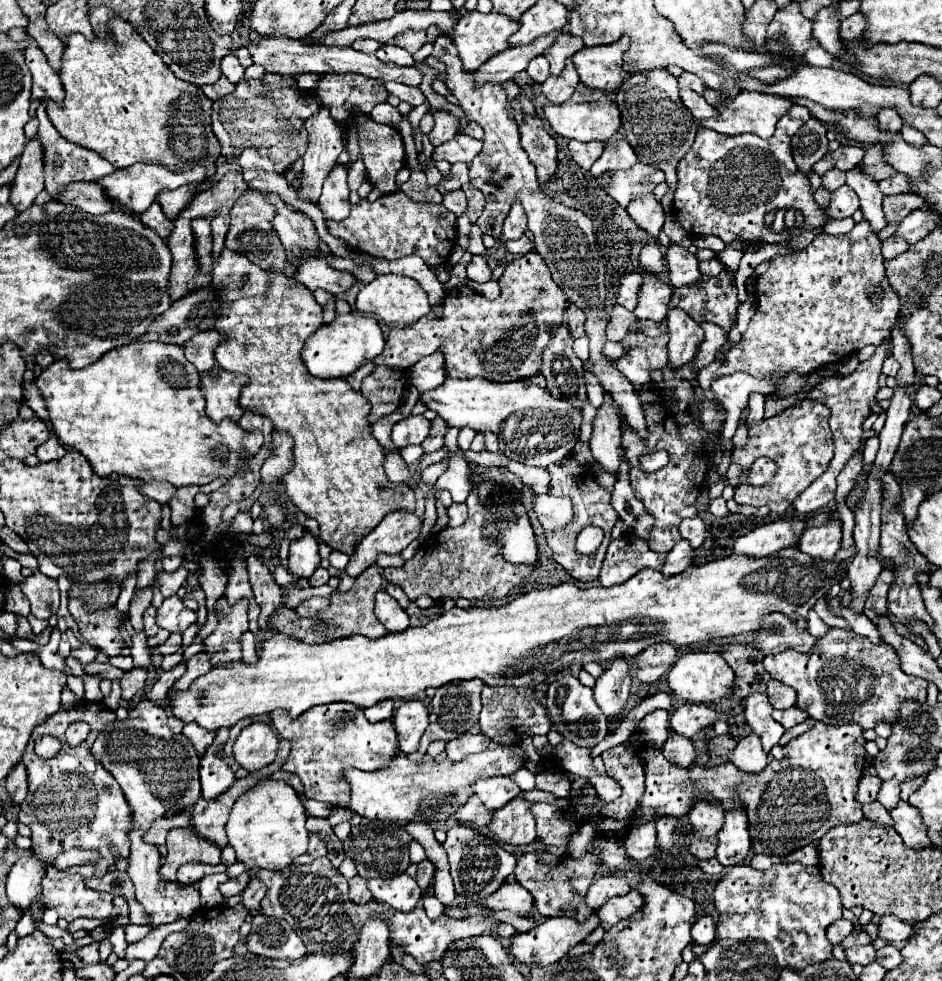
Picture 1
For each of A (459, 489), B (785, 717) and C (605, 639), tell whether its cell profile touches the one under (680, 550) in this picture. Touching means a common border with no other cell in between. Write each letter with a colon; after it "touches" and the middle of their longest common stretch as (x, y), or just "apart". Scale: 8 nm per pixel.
A: apart
B: apart
C: touches (675, 574)

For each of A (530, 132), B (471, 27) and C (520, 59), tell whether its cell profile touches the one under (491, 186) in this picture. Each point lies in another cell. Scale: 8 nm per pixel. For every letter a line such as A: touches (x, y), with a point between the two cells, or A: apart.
A: touches (528, 157)
B: touches (459, 55)
C: touches (485, 82)

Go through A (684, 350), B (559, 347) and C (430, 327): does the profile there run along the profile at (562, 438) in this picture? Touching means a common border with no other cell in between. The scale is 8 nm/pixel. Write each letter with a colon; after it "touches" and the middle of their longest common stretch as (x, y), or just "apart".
A: apart
B: touches (562, 400)
C: touches (484, 378)

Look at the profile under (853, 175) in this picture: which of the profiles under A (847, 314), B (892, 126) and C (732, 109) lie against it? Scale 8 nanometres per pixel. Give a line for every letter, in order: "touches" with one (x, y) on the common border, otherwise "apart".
A: touches (870, 225)
B: apart
C: apart

